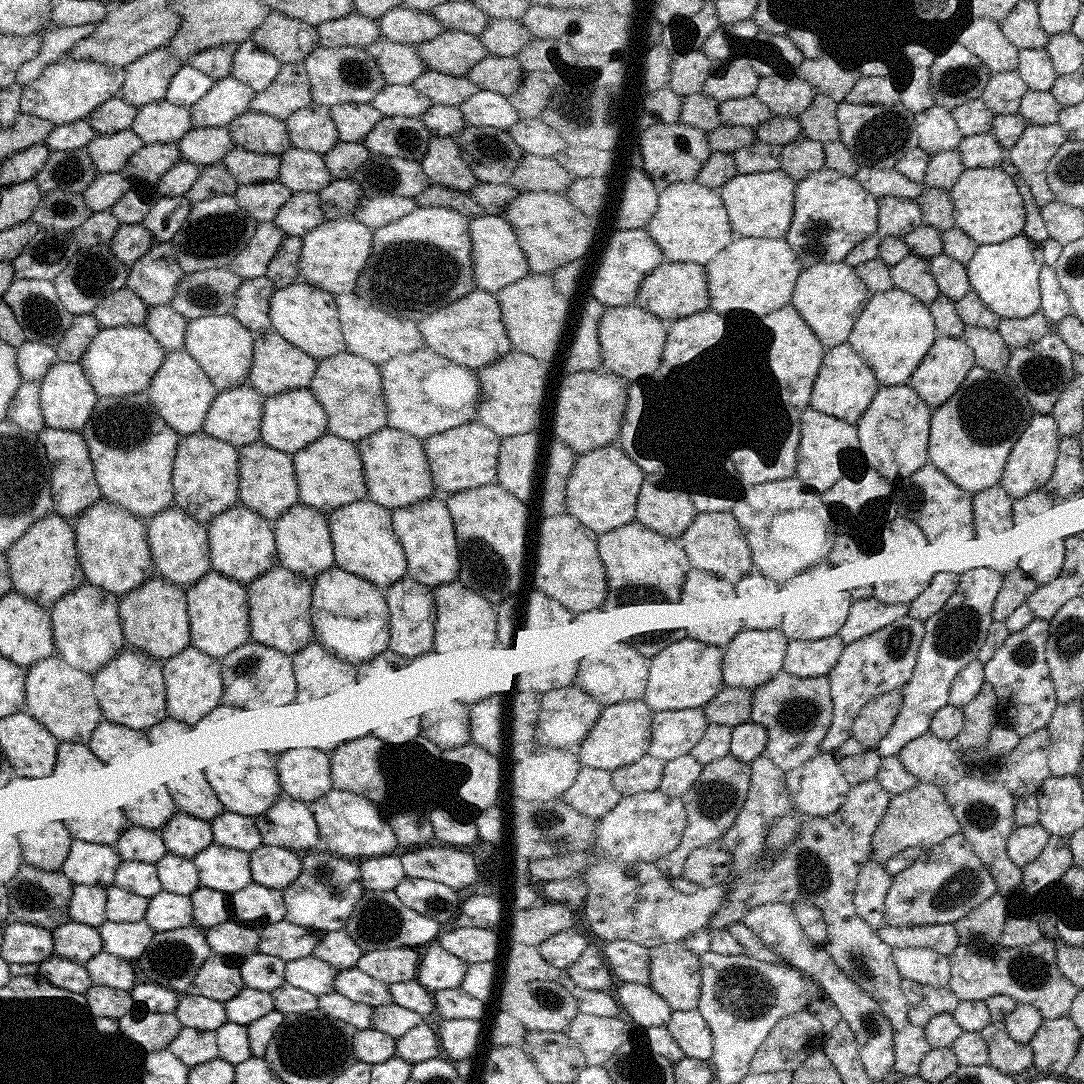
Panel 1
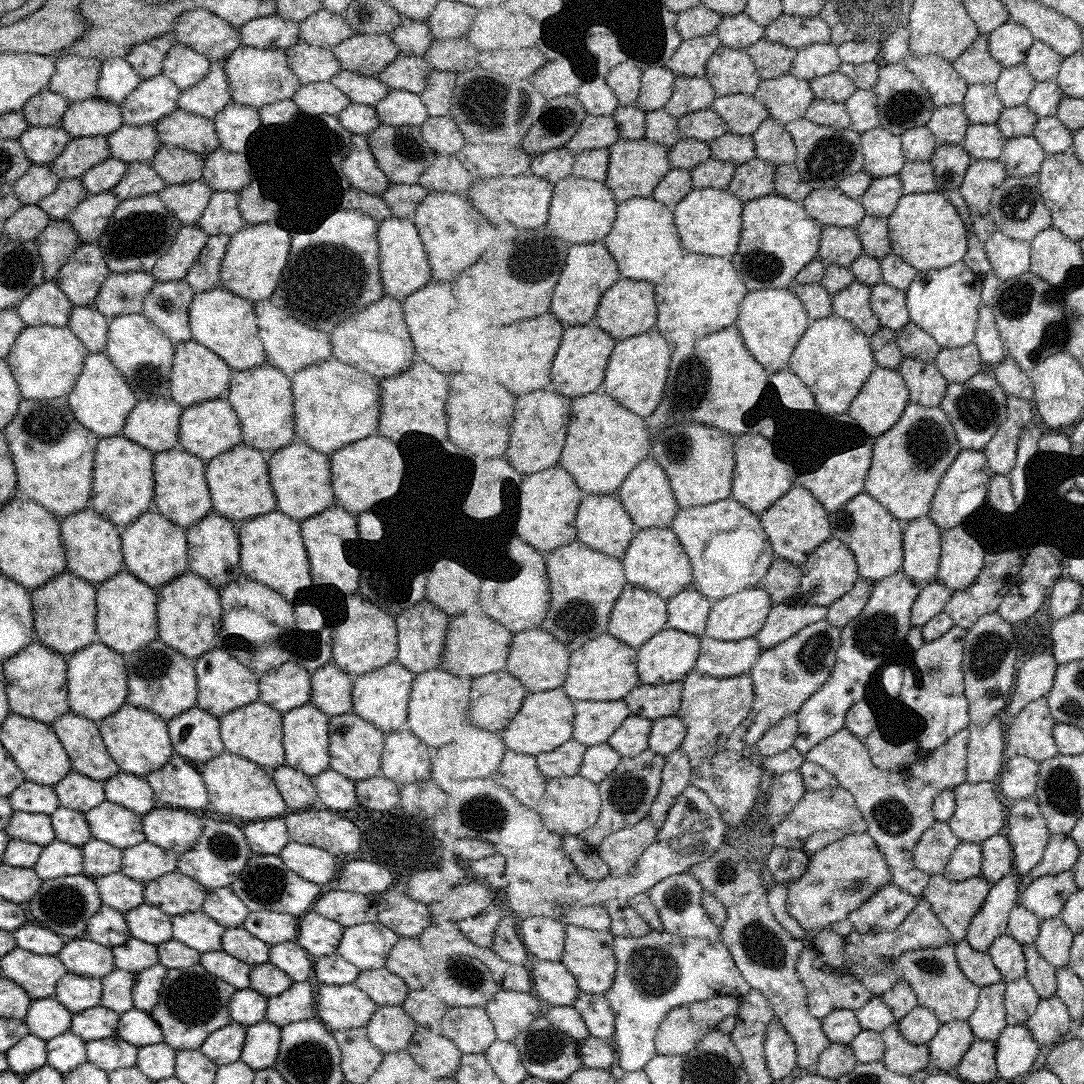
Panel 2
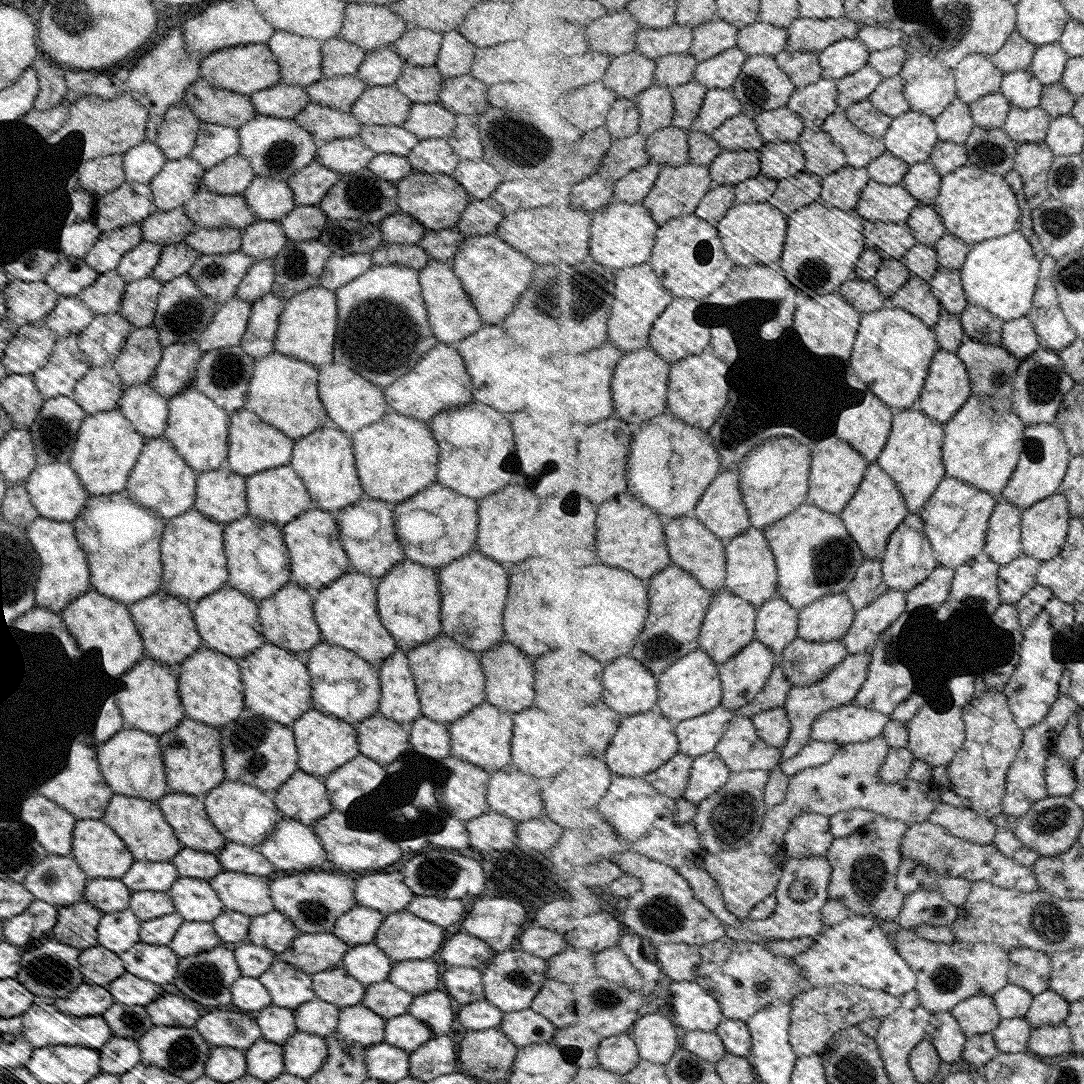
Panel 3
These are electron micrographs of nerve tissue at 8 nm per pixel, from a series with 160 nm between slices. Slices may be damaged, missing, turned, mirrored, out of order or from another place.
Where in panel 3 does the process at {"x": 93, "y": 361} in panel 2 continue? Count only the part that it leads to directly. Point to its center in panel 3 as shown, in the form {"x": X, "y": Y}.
{"x": 159, "y": 482}

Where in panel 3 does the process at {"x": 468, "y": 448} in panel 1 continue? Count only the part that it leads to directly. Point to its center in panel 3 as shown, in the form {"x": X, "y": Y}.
{"x": 436, "y": 528}

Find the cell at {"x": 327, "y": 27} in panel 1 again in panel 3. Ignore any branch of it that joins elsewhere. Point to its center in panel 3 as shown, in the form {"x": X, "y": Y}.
{"x": 284, "y": 101}

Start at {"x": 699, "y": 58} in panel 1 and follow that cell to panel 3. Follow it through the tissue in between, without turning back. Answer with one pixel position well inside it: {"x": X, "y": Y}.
{"x": 690, "y": 98}

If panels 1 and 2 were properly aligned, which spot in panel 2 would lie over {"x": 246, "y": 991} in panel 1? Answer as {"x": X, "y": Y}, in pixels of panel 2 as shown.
{"x": 132, "y": 939}

